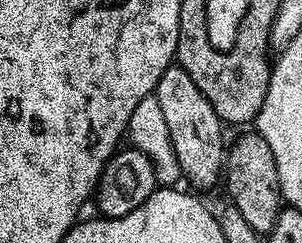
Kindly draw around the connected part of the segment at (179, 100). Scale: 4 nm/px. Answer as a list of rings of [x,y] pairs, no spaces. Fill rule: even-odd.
[[[178,66],[163,69],[154,95],[161,102],[169,137],[172,138],[177,161],[180,162],[182,179],[191,183],[192,189],[211,188],[218,180],[220,183],[225,172],[225,125],[213,106],[209,106],[209,98],[197,90],[197,82],[193,82],[193,78],[189,78],[189,74],[185,74],[185,70]]]

